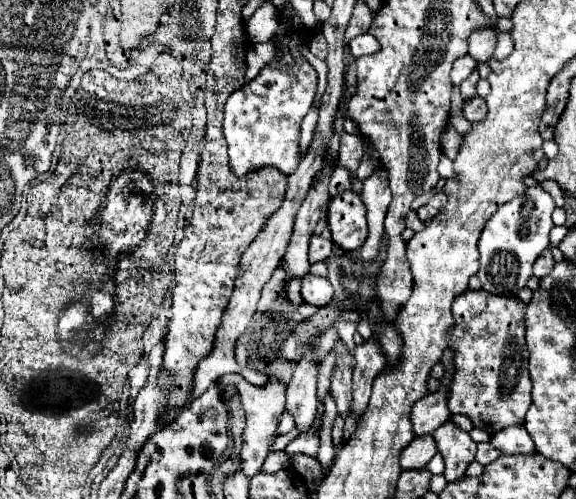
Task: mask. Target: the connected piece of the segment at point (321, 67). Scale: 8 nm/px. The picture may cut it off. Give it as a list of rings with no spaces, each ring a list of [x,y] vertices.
[[[302,45],[302,54],[308,59],[309,63],[315,68],[318,75],[317,92],[314,97],[313,105],[320,107],[322,104],[322,96],[327,86],[328,67],[325,61],[314,56],[307,45]]]

